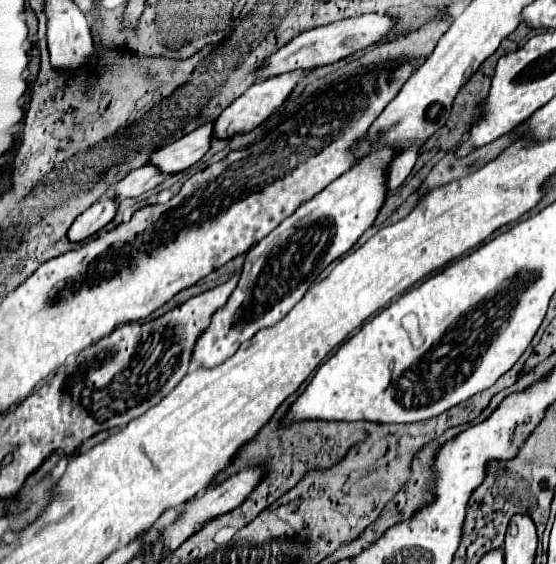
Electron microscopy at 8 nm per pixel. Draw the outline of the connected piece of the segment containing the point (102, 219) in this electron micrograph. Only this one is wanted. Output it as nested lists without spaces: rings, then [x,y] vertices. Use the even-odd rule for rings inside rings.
[[[100,199],[94,205],[90,205],[90,209],[86,209],[84,213],[80,213],[70,231],[68,231],[68,239],[70,241],[82,241],[90,235],[94,235],[98,229],[102,229],[104,225],[108,225],[118,211],[118,199]]]

